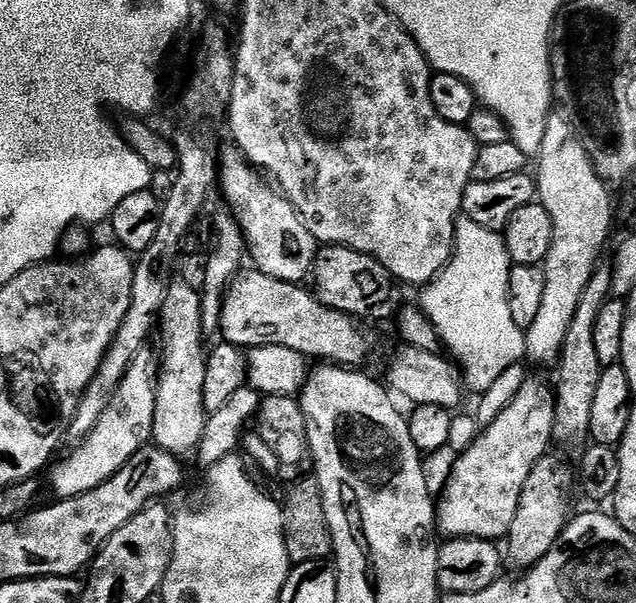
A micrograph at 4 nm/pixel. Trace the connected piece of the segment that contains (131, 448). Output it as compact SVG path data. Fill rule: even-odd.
M145 345L136 353L110 404L104 409L104 413L100 415L95 428L88 433L86 439L73 448L75 451L67 459L58 459L49 468L50 487L58 499L76 497L80 493L88 493L88 489L96 489L96 485L104 485L104 481L112 478L140 448L153 440L152 425L156 417L160 355L151 347Z

